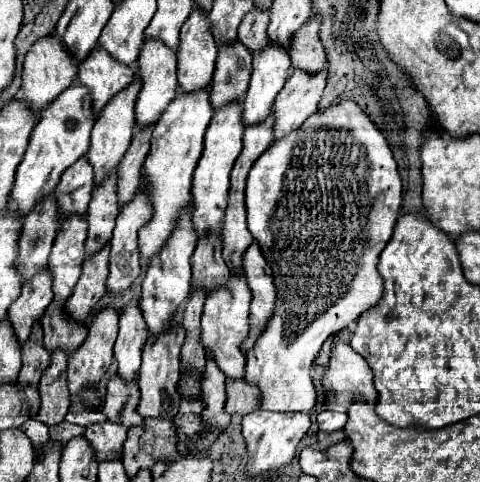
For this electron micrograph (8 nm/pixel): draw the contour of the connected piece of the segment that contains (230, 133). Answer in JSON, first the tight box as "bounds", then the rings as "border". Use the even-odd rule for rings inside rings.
{"bounds":[192,103,244,237],"border":[[[232,103],[232,107],[224,107],[224,111],[216,111],[212,115],[212,121],[206,129],[204,153],[194,171],[194,185],[192,185],[192,201],[194,201],[192,221],[200,237],[206,235],[208,231],[220,233],[230,189],[230,171],[234,167],[236,157],[242,151],[242,133],[244,123],[240,123],[240,103]]]}

